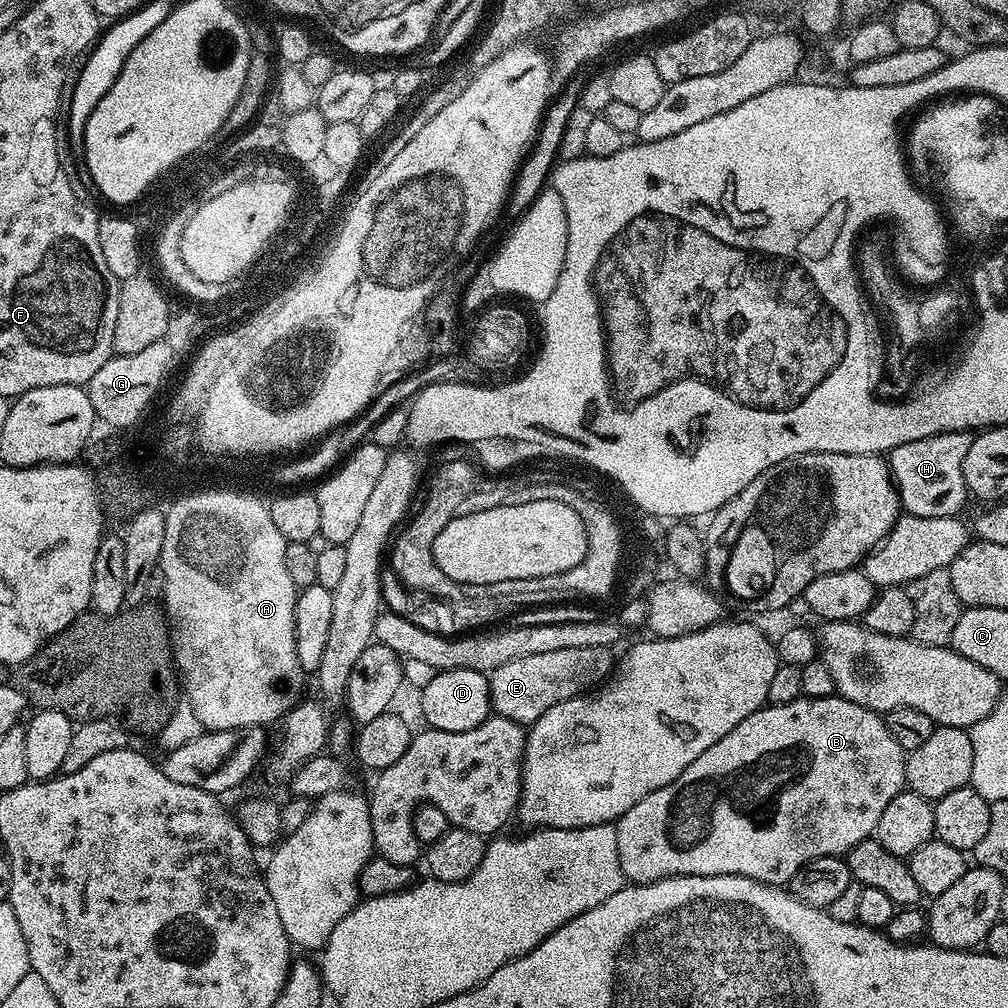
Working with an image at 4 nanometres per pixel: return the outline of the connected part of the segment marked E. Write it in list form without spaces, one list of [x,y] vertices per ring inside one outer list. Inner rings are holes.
[[[588,646],[516,658],[489,675],[493,711],[522,726],[530,726],[551,706],[585,695],[601,685],[615,667],[616,658],[612,654],[612,648]]]

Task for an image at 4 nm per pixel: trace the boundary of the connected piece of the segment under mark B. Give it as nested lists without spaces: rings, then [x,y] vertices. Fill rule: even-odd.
[[[833,694],[826,698],[810,698],[804,696],[794,702],[785,704],[768,704],[759,708],[750,718],[742,718],[726,738],[714,742],[710,750],[702,750],[674,782],[662,786],[662,790],[654,790],[654,794],[646,794],[642,802],[634,802],[626,814],[615,821],[618,834],[618,862],[622,866],[622,874],[628,884],[649,884],[658,882],[662,878],[671,876],[721,876],[734,874],[757,880],[763,884],[787,885],[798,870],[806,867],[811,860],[823,856],[843,857],[851,848],[858,846],[858,842],[869,839],[878,826],[878,818],[882,818],[882,810],[894,802],[900,792],[905,791],[904,761],[906,754],[898,742],[886,730],[883,715],[871,712],[866,706],[858,706],[858,702],[850,702],[844,696]]]

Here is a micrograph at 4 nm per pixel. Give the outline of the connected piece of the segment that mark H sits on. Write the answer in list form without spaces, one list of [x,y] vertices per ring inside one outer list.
[[[971,431],[943,432],[930,438],[918,438],[918,442],[906,442],[887,453],[888,467],[900,494],[900,506],[907,515],[942,518],[960,514],[964,503],[970,500],[962,462],[966,462],[966,450],[970,450],[972,437]]]

